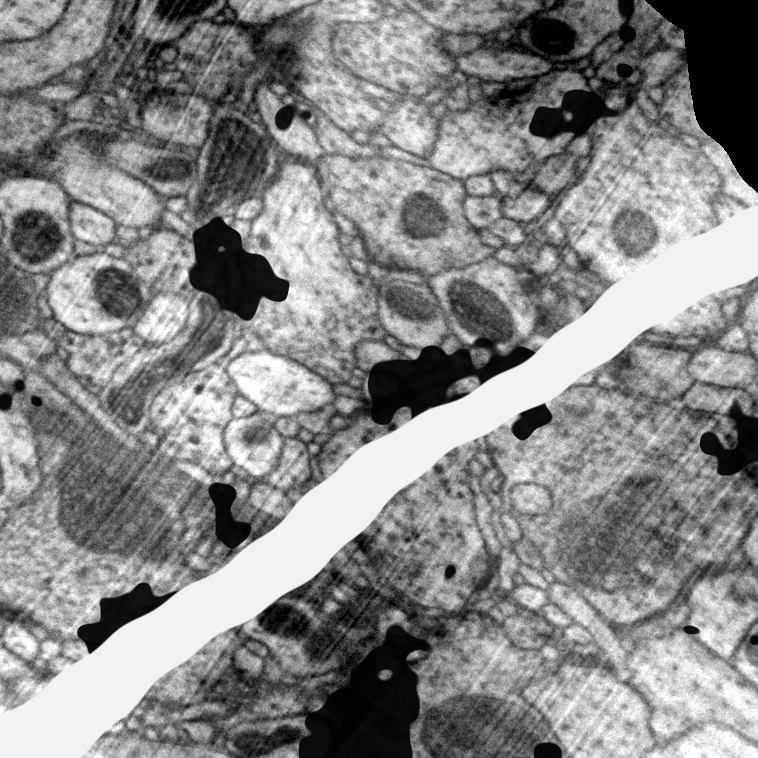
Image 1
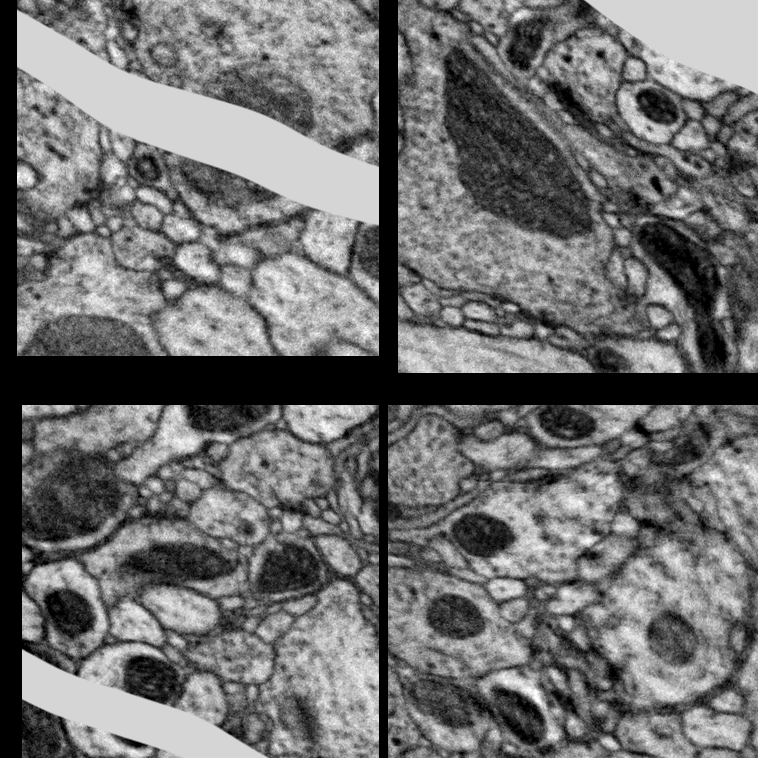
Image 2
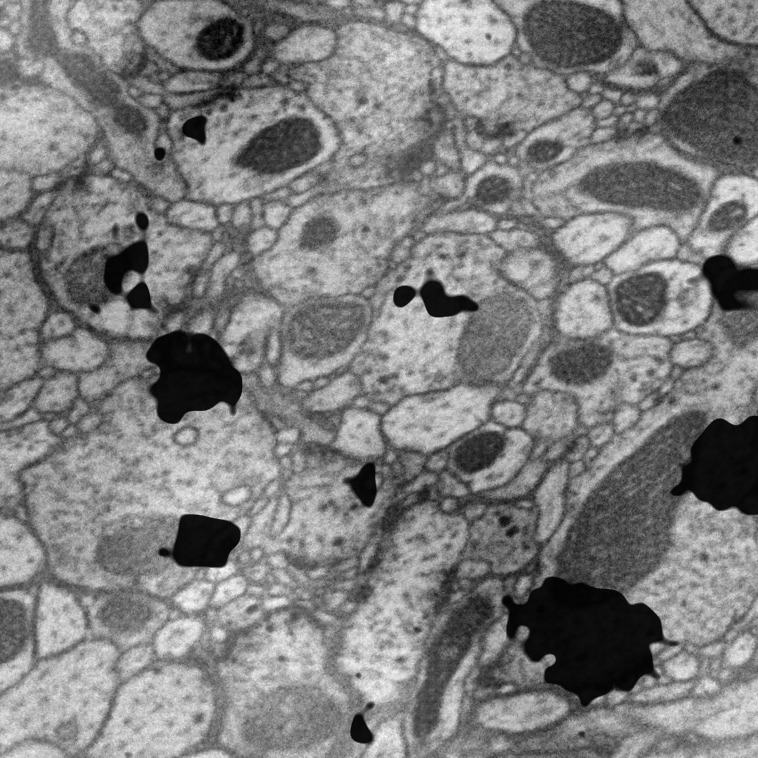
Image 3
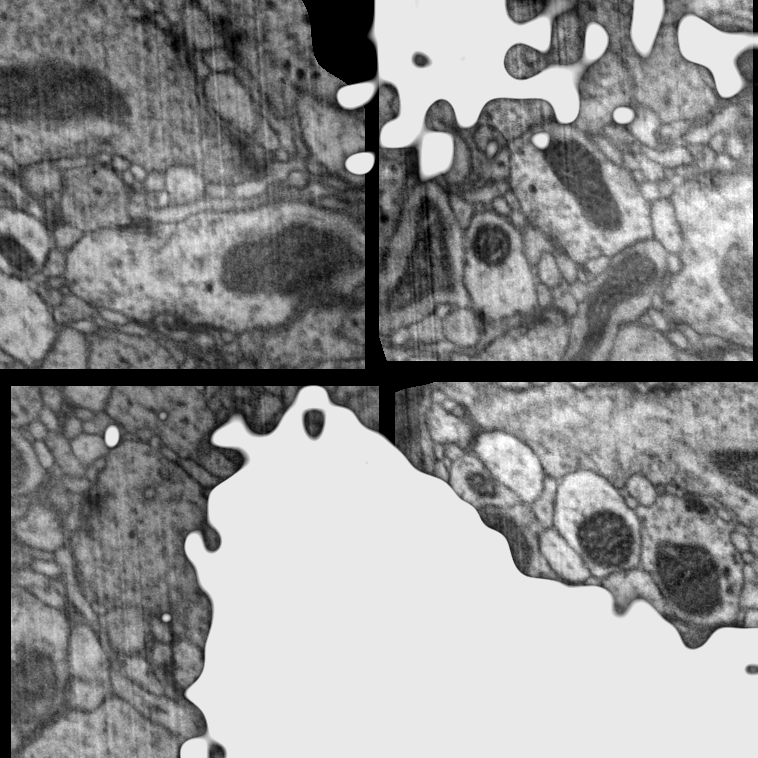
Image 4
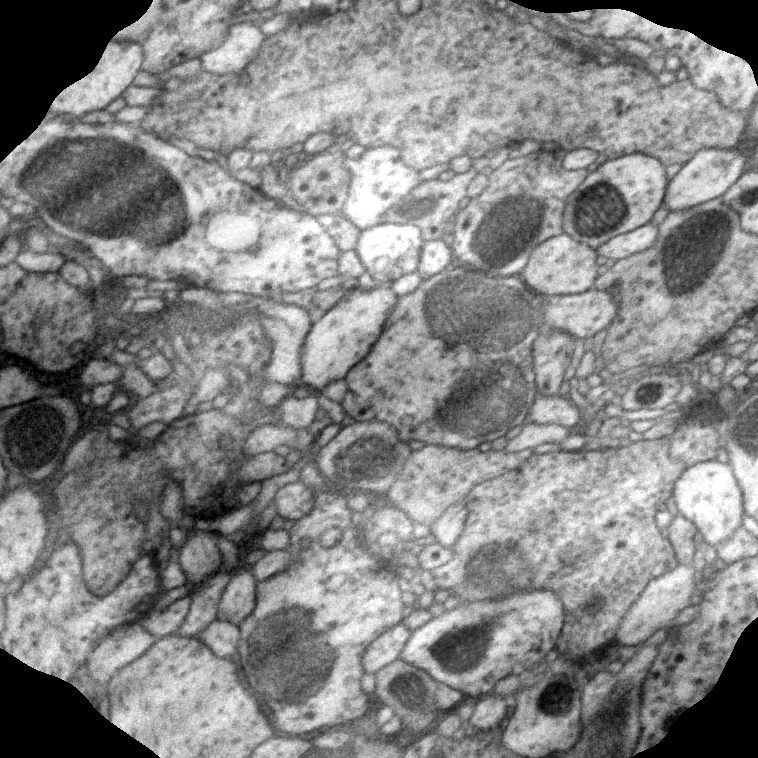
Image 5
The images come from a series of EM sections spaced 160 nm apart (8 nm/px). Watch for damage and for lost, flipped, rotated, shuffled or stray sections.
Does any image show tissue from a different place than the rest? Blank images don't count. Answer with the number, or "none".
none

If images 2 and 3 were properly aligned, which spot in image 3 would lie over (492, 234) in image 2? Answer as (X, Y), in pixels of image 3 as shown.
(652, 595)

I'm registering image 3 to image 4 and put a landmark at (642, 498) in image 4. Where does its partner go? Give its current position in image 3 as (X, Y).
(671, 350)

